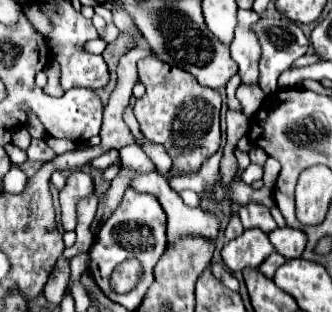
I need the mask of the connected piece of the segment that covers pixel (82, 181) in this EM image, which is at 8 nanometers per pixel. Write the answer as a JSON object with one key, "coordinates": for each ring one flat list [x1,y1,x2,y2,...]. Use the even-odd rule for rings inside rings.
{"coordinates":[[74,172,68,176,66,186,60,192,62,206,62,226,64,230,76,228,76,202,92,192,92,178,86,172]]}

